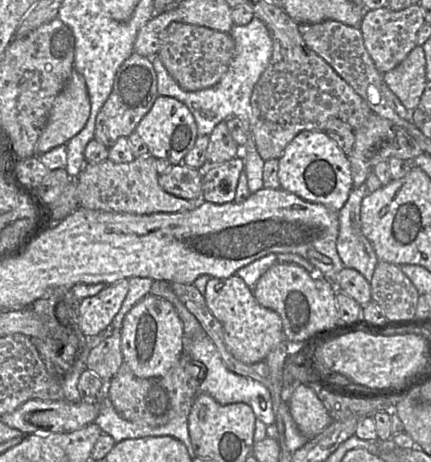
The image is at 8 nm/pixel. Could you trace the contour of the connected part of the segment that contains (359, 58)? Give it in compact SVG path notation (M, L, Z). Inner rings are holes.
M326 20L316 24L299 24L299 32L306 45L323 58L363 98L373 112L399 126L411 125L410 117L400 117L388 103L383 89L383 76L365 48L359 27Z

